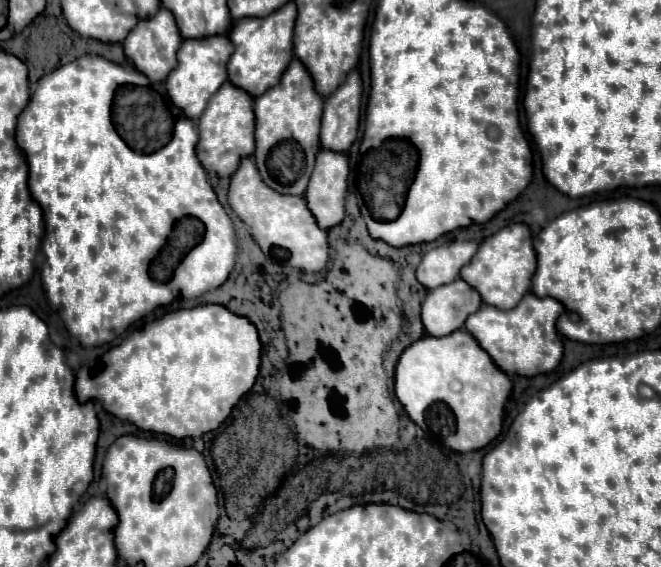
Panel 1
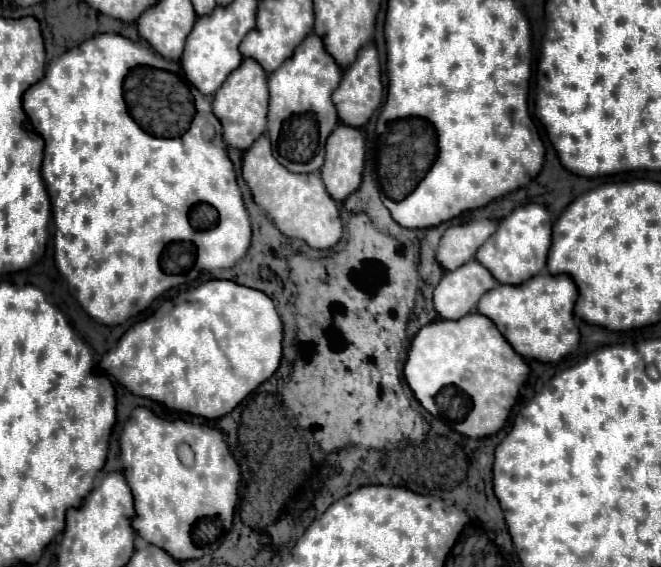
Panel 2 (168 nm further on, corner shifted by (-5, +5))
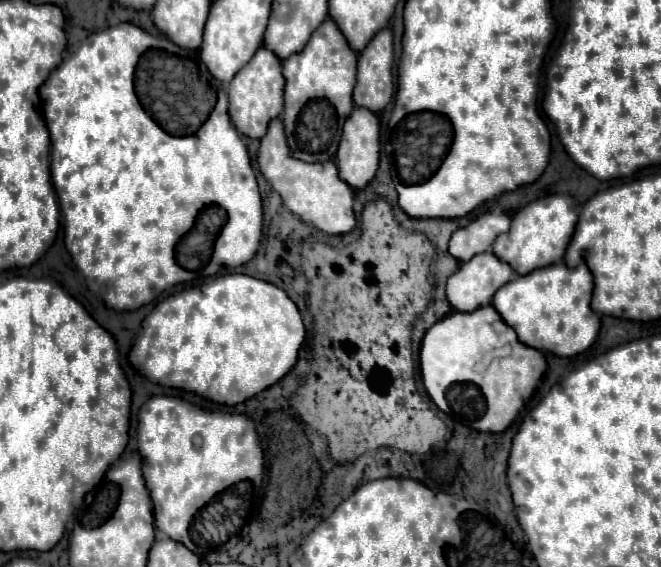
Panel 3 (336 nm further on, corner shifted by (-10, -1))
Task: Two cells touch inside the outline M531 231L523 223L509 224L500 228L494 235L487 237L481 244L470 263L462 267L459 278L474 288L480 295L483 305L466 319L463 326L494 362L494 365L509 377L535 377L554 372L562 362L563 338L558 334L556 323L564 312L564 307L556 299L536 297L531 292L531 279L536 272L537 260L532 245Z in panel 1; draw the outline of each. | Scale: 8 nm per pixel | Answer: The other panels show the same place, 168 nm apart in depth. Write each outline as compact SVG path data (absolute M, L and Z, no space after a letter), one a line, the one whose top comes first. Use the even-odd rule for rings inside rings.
M523 223L500 228L479 244L470 263L461 268L459 278L477 291L483 304L510 310L531 292L531 279L536 272L537 260L530 234L531 231Z
M529 292L514 309L501 310L481 305L478 311L466 319L463 326L494 362L509 377L535 377L554 372L562 362L563 338L558 334L556 323L564 307L556 299L536 297Z

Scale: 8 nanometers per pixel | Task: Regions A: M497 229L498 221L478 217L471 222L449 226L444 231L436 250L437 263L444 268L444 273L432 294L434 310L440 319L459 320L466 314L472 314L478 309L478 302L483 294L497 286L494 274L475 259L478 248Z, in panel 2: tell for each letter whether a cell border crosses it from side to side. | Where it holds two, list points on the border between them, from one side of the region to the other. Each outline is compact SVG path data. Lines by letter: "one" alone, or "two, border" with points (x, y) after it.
A: two, border (474, 259), (469, 259), (454, 269), (444, 271)

